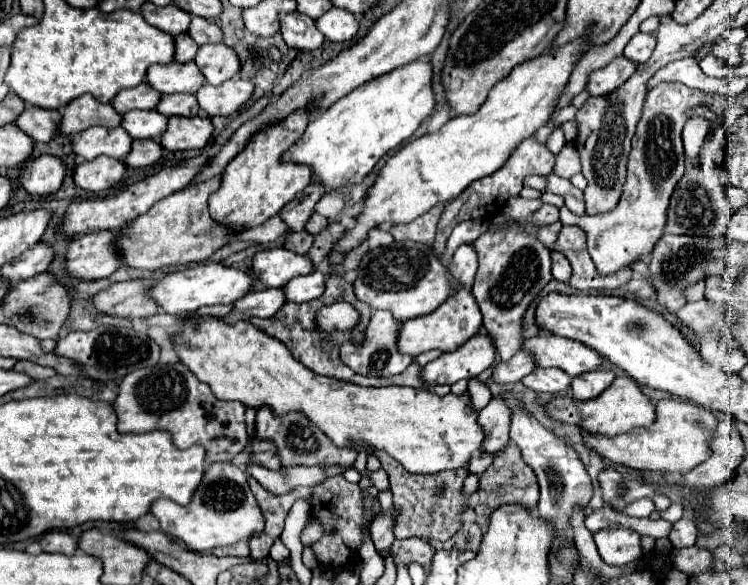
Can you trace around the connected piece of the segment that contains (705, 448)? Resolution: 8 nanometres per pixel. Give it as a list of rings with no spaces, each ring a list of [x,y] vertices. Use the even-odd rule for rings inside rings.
[[[659,399],[655,403],[655,415],[657,417],[649,427],[631,429],[615,437],[583,433],[583,439],[595,453],[607,457],[609,461],[615,461],[633,469],[665,471],[671,475],[683,475],[709,457],[709,437],[711,437],[711,431],[717,427],[717,417],[709,409],[689,401]]]

